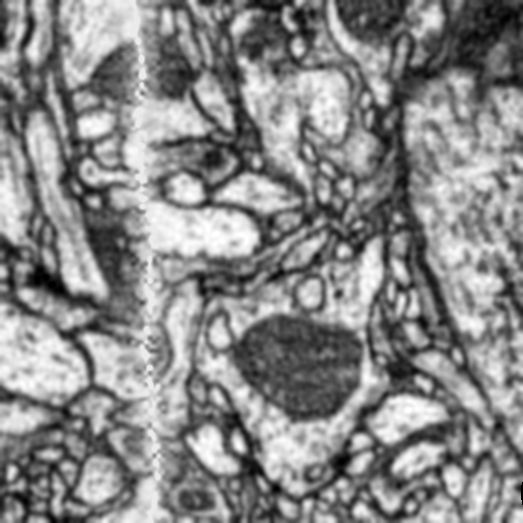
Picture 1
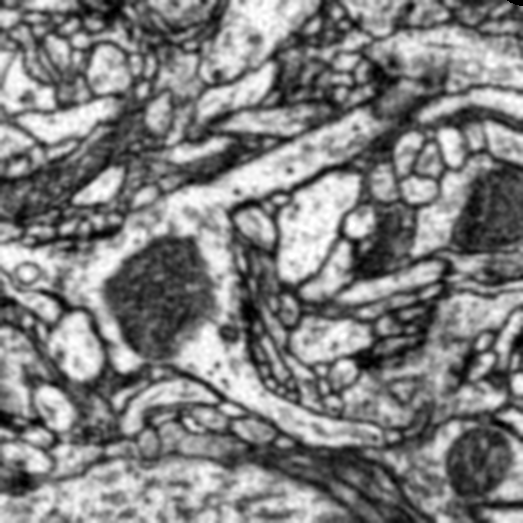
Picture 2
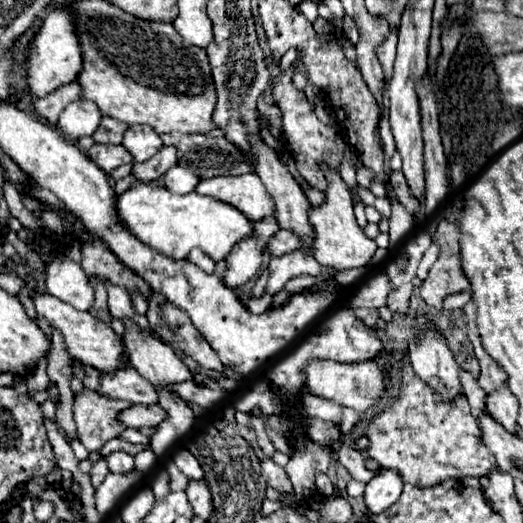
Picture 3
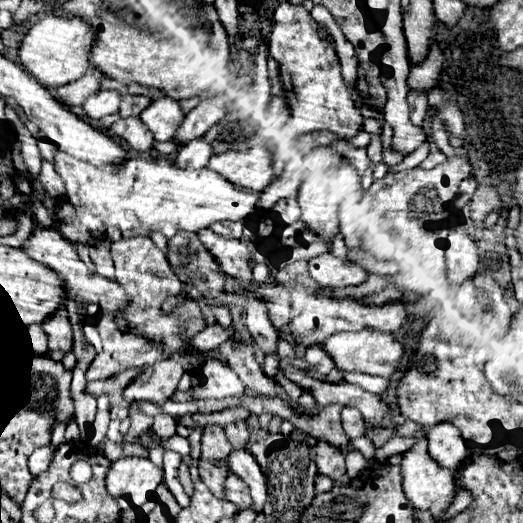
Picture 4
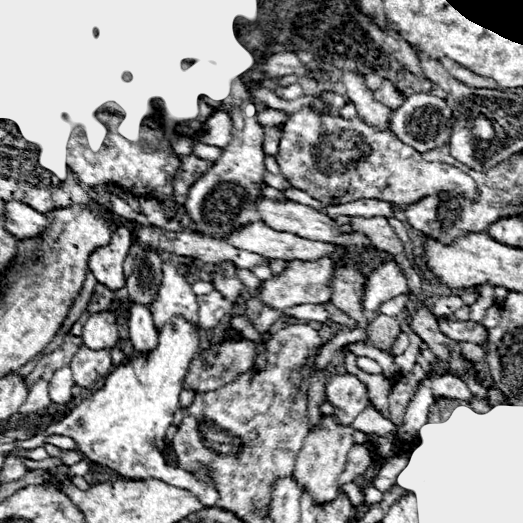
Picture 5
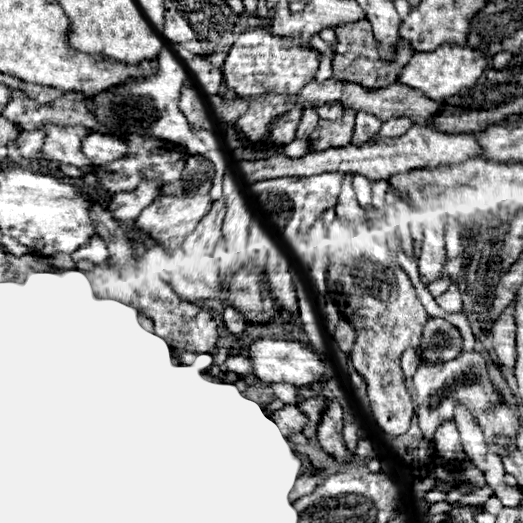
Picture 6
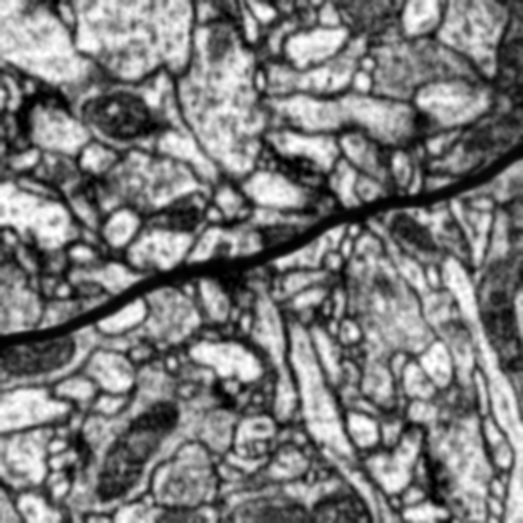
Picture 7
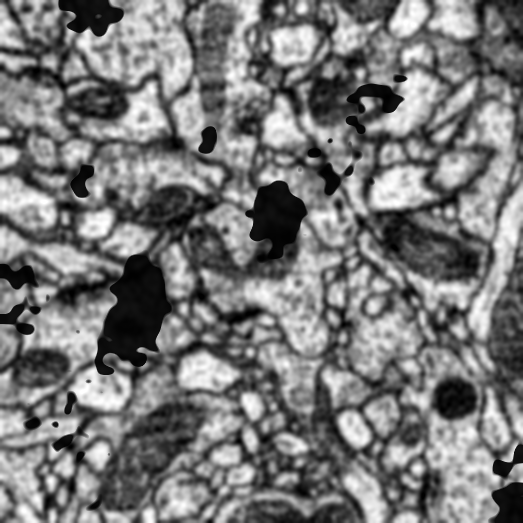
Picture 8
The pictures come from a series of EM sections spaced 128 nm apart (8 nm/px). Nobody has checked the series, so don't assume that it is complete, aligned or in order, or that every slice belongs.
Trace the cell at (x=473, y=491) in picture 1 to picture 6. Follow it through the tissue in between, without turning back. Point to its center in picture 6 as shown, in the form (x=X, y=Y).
(x=504, y=330)

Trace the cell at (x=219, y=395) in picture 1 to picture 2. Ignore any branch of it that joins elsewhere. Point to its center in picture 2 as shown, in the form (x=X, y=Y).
(x=140, y=199)

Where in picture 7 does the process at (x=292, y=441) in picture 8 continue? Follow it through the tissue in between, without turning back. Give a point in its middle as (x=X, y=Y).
(x=253, y=427)

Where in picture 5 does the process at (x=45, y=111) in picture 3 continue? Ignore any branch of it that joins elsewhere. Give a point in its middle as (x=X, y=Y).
(x=38, y=402)

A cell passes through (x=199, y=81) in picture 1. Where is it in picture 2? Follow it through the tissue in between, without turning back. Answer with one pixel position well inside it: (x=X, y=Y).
(x=427, y=271)

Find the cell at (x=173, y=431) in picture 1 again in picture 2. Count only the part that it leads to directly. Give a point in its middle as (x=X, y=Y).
(x=256, y=225)

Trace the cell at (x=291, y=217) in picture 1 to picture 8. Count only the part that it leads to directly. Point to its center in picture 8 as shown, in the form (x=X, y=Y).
(x=181, y=282)

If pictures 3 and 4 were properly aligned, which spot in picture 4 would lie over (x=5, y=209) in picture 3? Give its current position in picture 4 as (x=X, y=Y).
(x=43, y=189)

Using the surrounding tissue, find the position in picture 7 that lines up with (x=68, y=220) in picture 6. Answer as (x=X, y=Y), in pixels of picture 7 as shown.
(x=80, y=231)

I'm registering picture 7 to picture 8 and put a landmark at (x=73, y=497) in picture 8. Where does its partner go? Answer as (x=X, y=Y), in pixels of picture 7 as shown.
(x=70, y=488)

